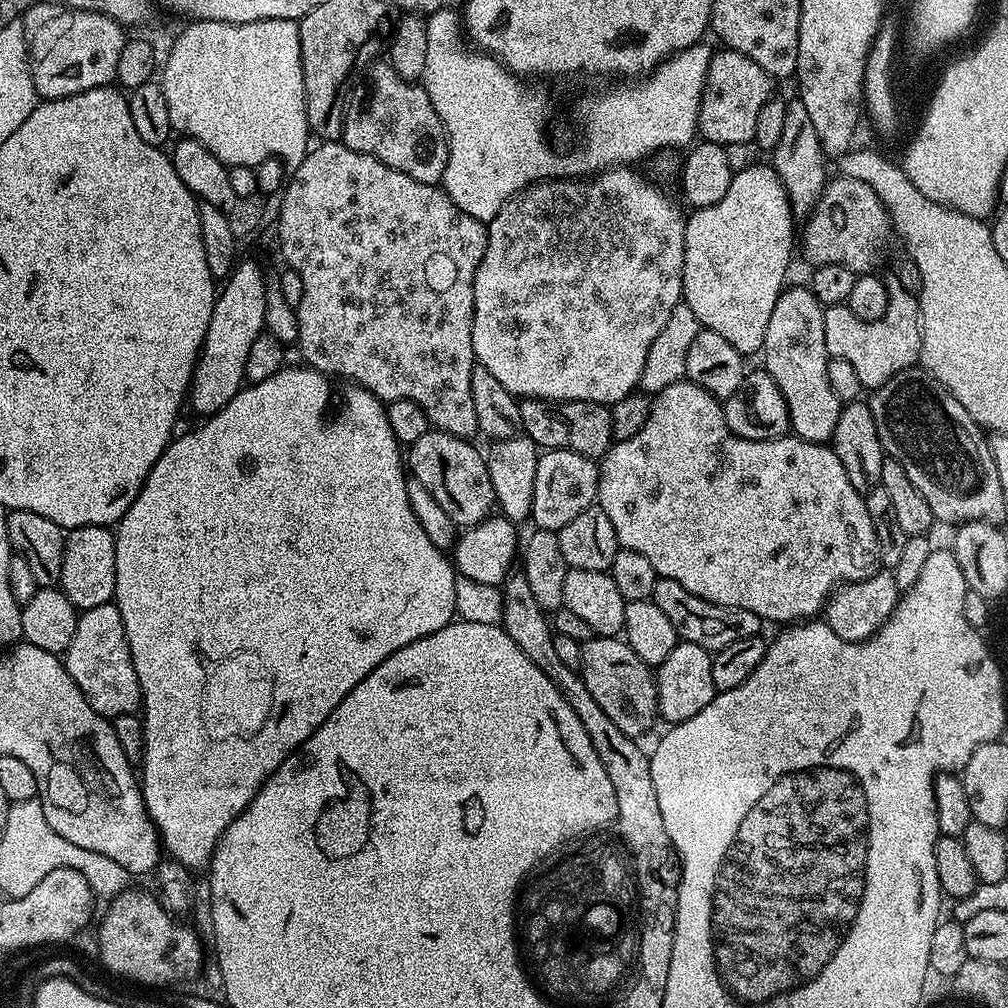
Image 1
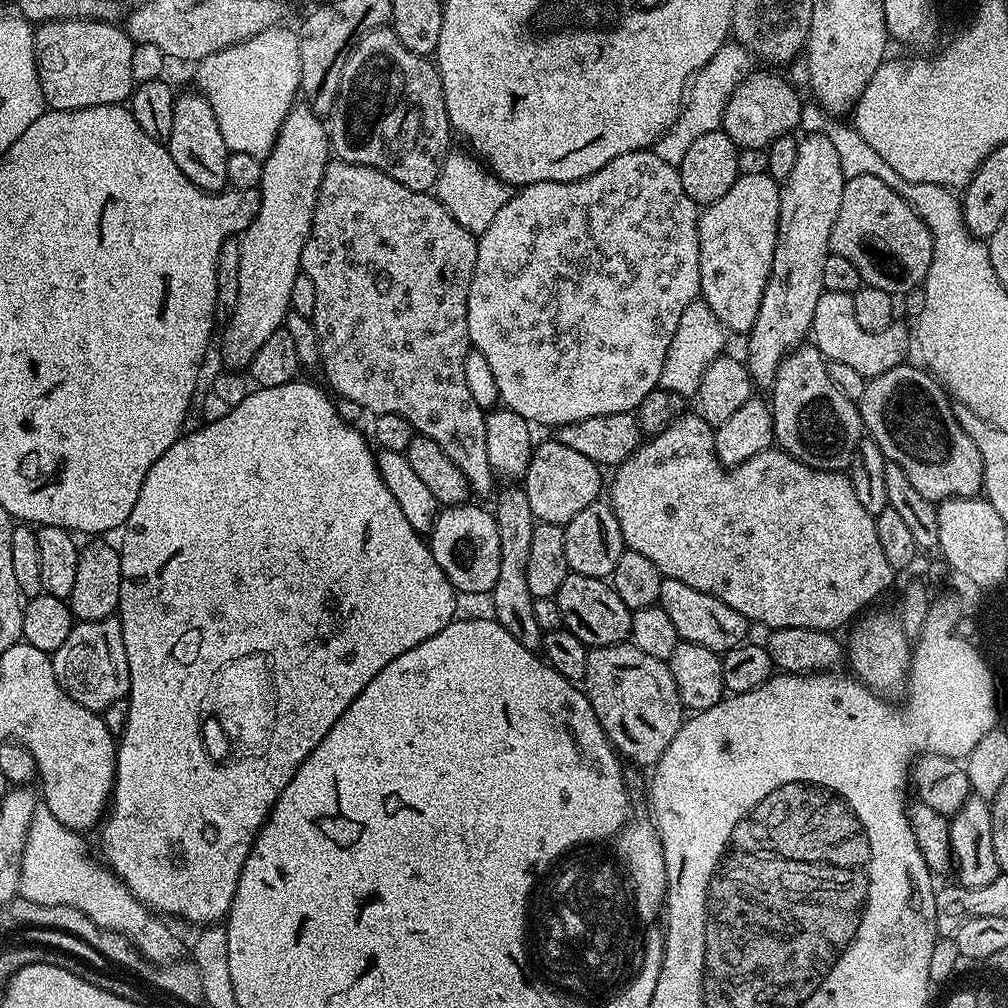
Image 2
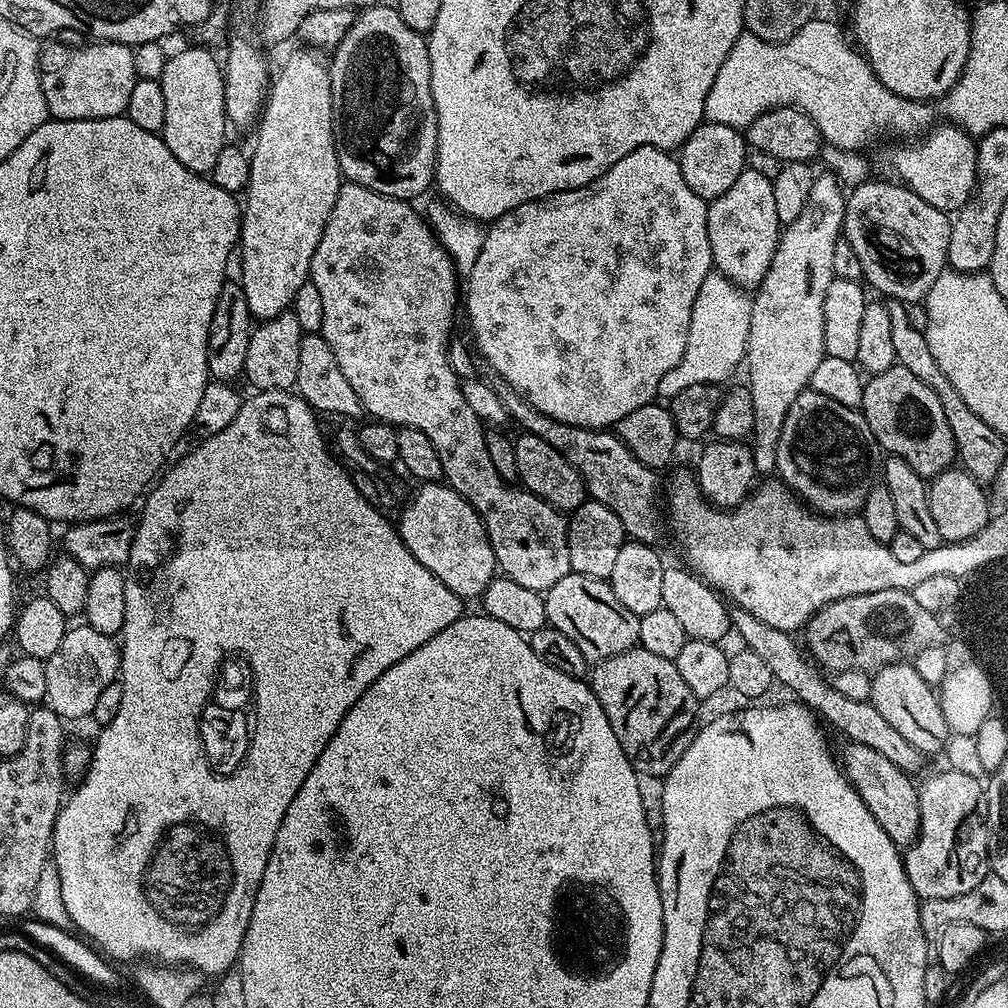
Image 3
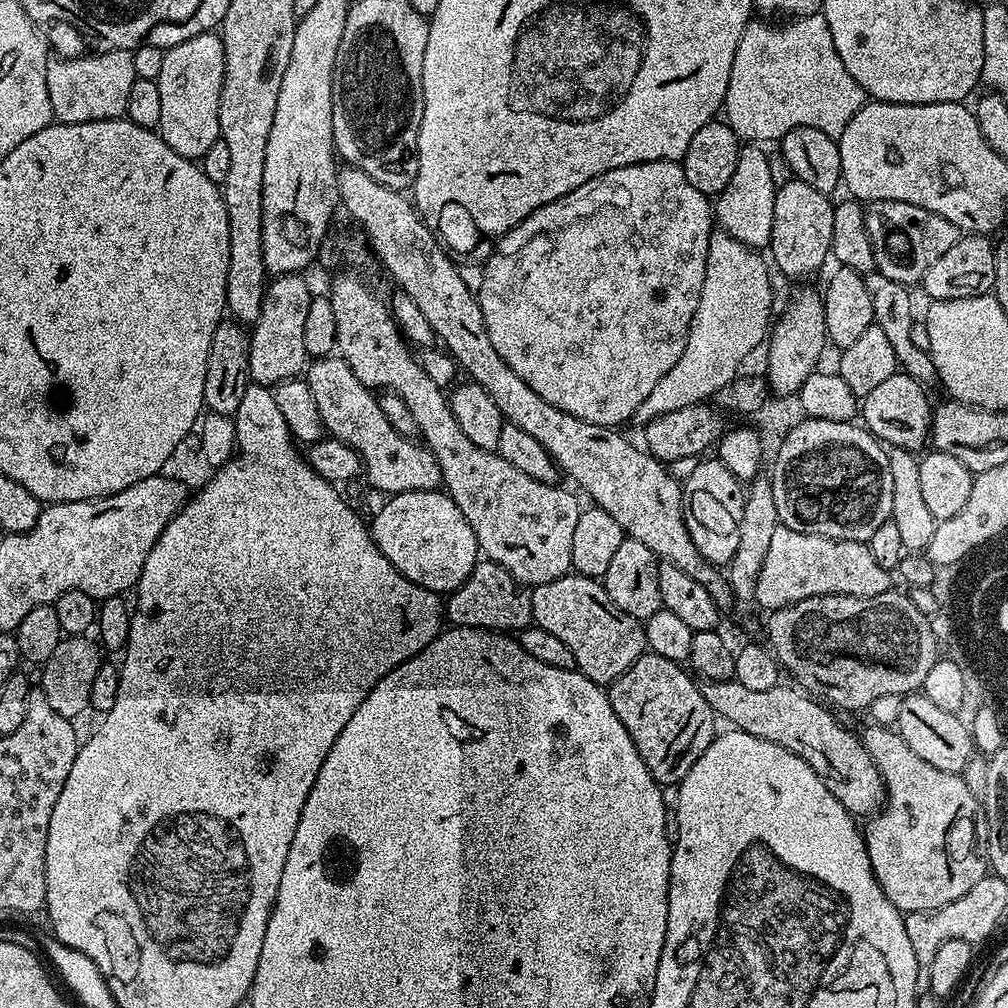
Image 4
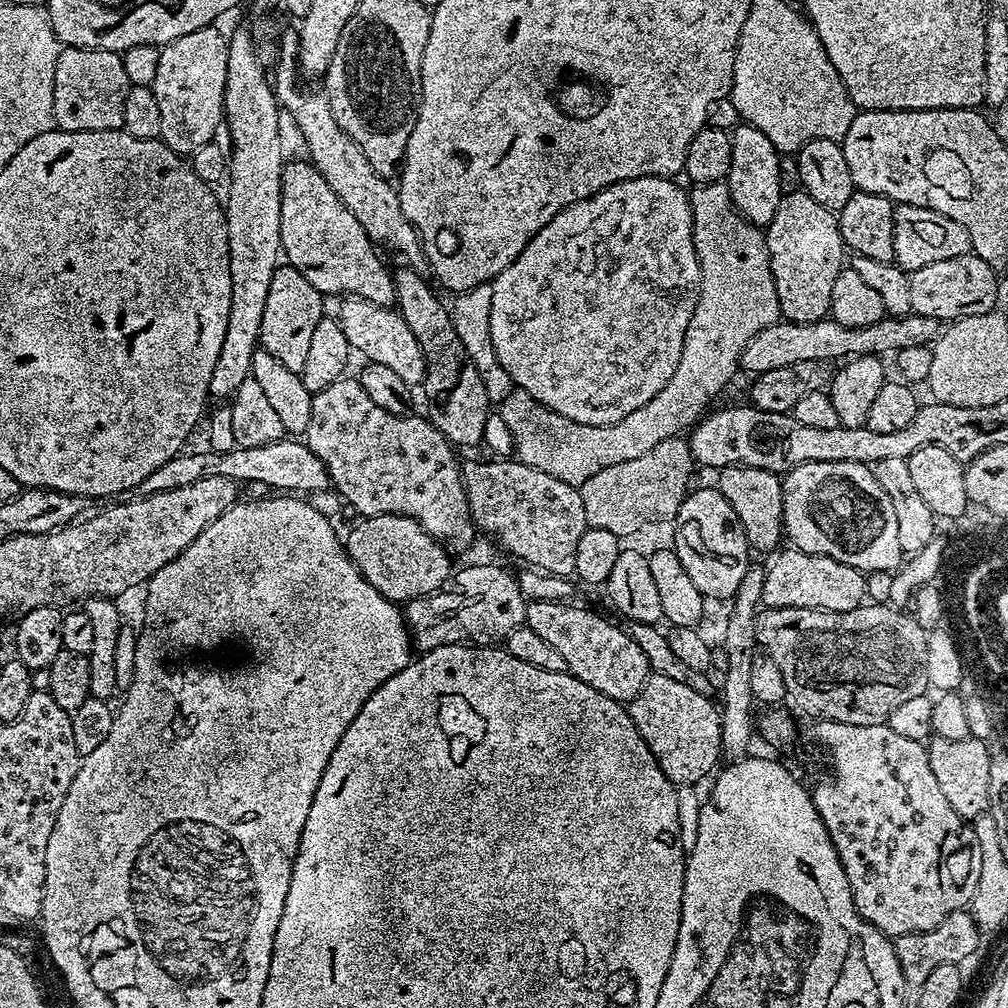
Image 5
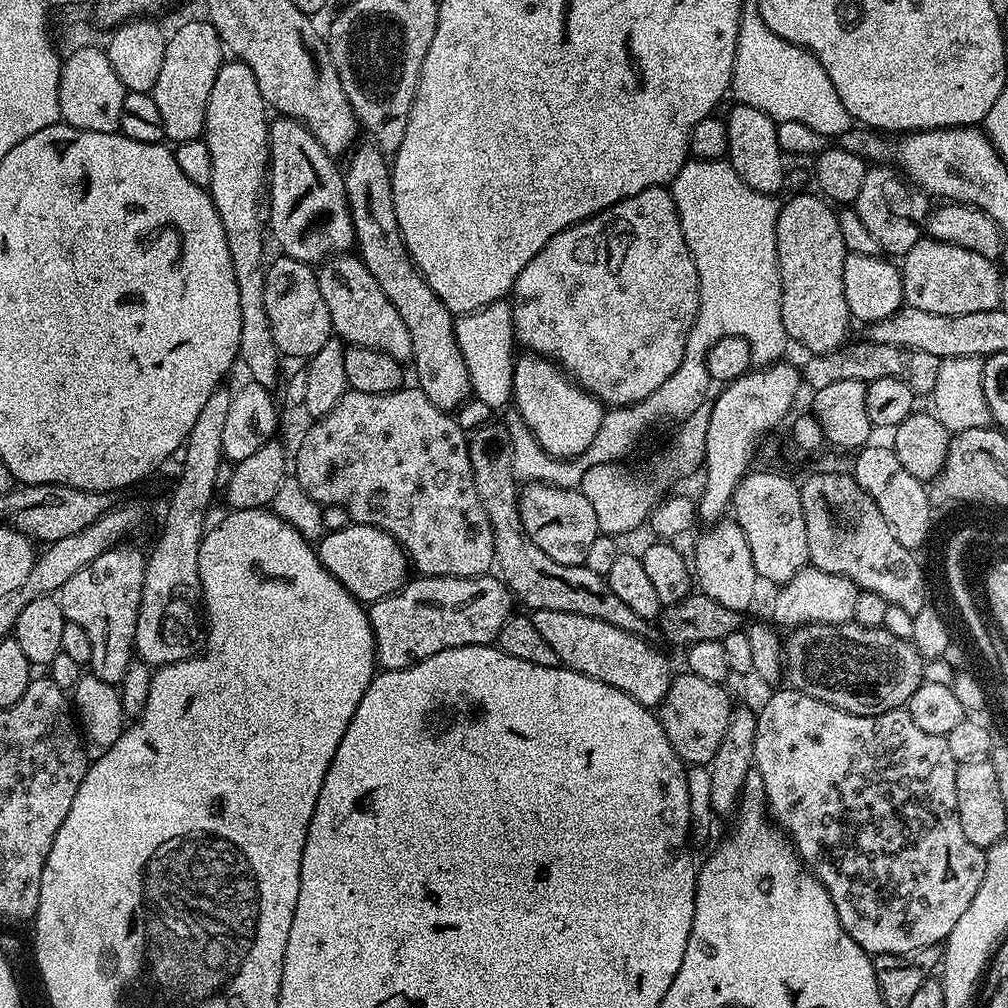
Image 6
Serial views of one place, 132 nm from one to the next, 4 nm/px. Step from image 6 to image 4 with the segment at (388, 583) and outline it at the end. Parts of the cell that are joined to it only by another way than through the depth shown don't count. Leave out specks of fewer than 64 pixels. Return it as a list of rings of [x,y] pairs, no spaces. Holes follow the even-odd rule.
[[[423,488],[417,492],[397,492],[389,495],[388,500],[370,520],[372,541],[378,550],[406,579],[422,586],[431,592],[451,594],[470,578],[474,566],[478,562],[478,549],[474,530],[470,530],[470,522],[466,522],[466,514],[458,510],[458,506],[448,497],[447,491]]]

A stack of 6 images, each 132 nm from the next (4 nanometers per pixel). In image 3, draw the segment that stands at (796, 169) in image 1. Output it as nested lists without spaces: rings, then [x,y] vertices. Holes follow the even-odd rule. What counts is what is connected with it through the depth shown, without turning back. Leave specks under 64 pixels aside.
[[[831,174],[817,175],[810,186],[810,198],[802,206],[802,214],[794,222],[783,225],[780,241],[774,250],[774,262],[766,270],[759,288],[752,296],[750,314],[750,334],[746,353],[750,398],[754,398],[754,426],[750,437],[750,447],[757,473],[776,472],[778,462],[778,438],[782,438],[782,426],[786,422],[786,413],[794,398],[802,394],[811,385],[814,369],[824,357],[824,339],[822,338],[822,302],[826,302],[826,289],[832,281],[834,270],[834,246],[842,238],[844,231],[844,206],[846,192],[839,180]]]

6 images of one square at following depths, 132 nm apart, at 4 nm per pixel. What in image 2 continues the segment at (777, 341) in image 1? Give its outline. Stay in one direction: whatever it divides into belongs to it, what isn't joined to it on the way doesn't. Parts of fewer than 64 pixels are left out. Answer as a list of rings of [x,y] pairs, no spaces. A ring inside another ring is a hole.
[[[805,342],[795,352],[789,352],[776,371],[770,392],[774,440],[783,451],[818,470],[851,469],[865,426],[860,421],[859,407],[830,382],[828,361],[815,346]]]

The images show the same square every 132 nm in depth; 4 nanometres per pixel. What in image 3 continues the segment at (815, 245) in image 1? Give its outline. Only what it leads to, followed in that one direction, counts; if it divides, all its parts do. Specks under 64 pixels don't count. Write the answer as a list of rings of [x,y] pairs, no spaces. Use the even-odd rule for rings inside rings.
[[[869,178],[847,193],[842,236],[850,242],[850,246],[854,246],[854,254],[858,254],[862,261],[864,280],[869,285],[872,283],[884,295],[881,297],[920,302],[927,296],[930,286],[934,286],[934,282],[938,282],[946,270],[952,221],[947,211],[936,209],[904,184],[893,183]]]

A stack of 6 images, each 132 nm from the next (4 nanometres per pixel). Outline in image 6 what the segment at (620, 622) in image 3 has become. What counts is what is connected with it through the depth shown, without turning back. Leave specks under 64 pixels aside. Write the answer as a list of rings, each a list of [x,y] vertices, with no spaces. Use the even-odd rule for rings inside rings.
[[[538,608],[531,613],[531,617],[542,638],[546,638],[554,654],[558,654],[563,667],[572,668],[630,694],[630,698],[637,700],[643,708],[655,709],[664,703],[664,696],[674,679],[674,671],[668,665],[667,658],[654,645],[648,644],[652,642],[645,637],[618,630],[618,626],[610,626],[610,622],[582,614]]]

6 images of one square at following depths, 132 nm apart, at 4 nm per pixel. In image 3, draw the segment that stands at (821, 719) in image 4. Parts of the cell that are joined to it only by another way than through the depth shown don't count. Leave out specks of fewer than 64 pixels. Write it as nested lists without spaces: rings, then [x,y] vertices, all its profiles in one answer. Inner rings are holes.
[[[851,742],[843,746],[844,753],[839,753],[838,760],[844,775],[866,802],[867,809],[874,814],[882,830],[897,847],[907,848],[920,835],[921,806],[917,781],[909,773],[898,770],[898,766],[894,766],[894,762],[889,762],[883,754],[878,754],[878,750],[870,750],[870,746]]]

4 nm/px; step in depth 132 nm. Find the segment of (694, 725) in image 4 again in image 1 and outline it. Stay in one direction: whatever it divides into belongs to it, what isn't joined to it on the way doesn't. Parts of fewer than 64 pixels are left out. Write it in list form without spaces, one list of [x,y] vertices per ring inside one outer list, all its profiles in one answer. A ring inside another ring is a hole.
[[[593,635],[592,640],[585,639],[582,643],[582,670],[580,676],[586,682],[586,690],[594,697],[594,702],[602,706],[602,711],[608,715],[610,722],[622,730],[622,734],[633,738],[640,738],[643,732],[652,728],[652,723],[657,723],[658,713],[656,711],[656,678],[653,669],[630,647],[627,640],[614,636]]]

